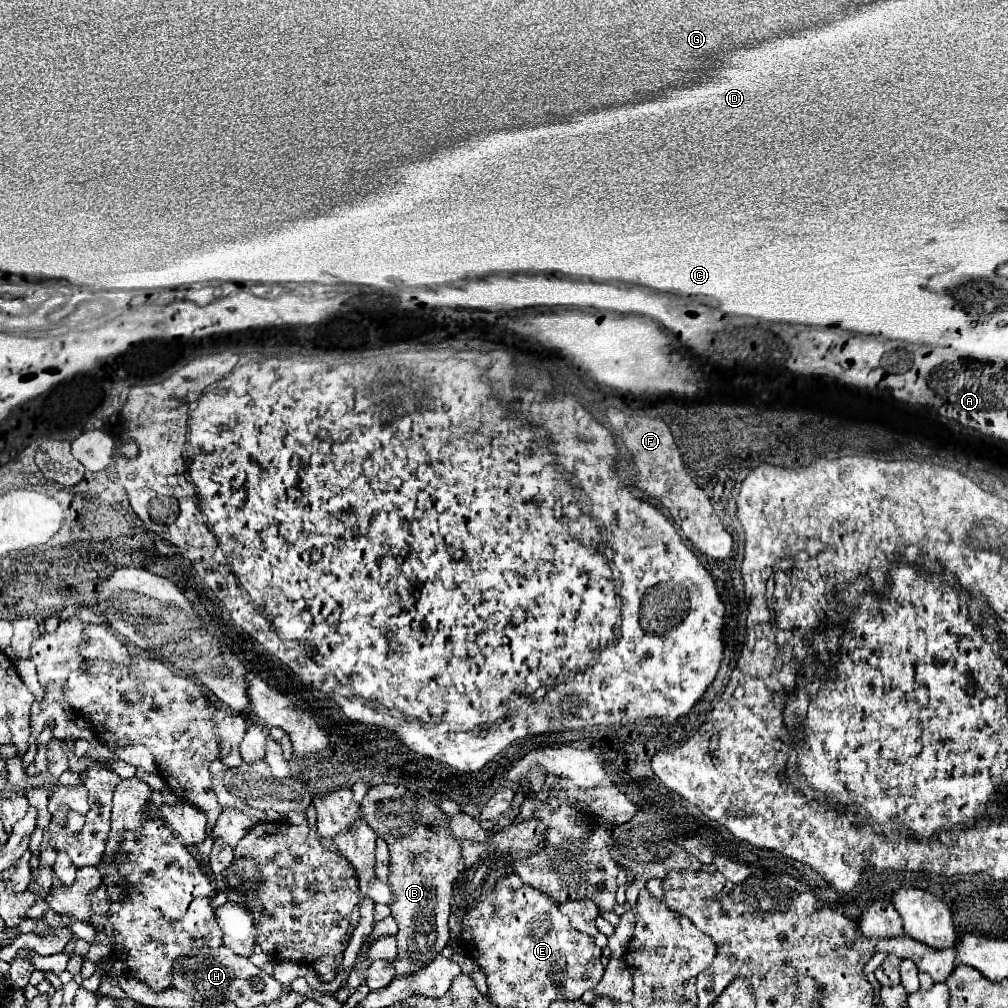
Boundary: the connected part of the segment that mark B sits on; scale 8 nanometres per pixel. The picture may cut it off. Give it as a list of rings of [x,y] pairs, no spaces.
[[[378,785],[366,793],[360,805],[366,823],[388,843],[390,849],[388,881],[394,895],[390,909],[398,923],[398,959],[390,963],[394,963],[398,975],[418,971],[426,967],[426,963],[432,963],[450,939],[448,917],[452,889],[464,869],[464,857],[460,841],[450,833],[446,813],[436,801],[438,799],[422,797],[406,787]]]

